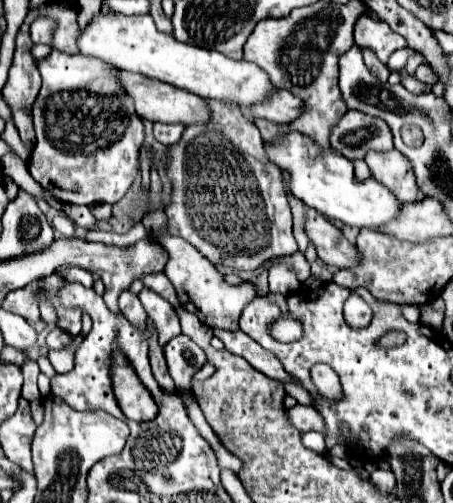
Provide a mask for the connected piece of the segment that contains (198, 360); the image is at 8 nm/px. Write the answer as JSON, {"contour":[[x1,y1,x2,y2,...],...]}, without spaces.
{"contour":[[184,334,172,338,164,346,164,352,166,352,170,374,176,382,176,390,184,390,192,394,192,374,206,364,206,354,200,350,198,344,194,344]]}

